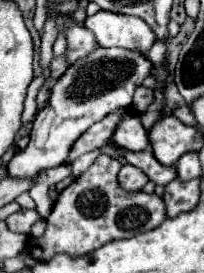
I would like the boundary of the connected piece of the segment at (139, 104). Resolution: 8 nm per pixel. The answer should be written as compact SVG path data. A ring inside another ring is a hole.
M138 86L136 92L134 92L134 100L132 100L132 108L142 114L148 110L148 106L154 102L154 92L150 88L144 88L144 86Z

